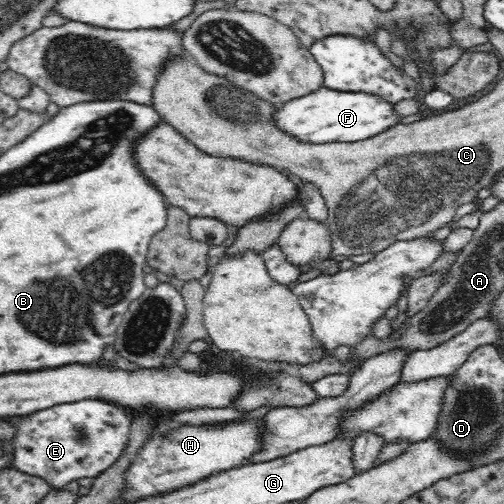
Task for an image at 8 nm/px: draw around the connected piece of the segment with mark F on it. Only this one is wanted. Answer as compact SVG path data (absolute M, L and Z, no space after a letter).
M324 87L314 94L290 100L283 106L276 114L277 126L290 132L290 135L295 135L298 140L311 144L358 142L402 124L402 117L395 112L396 105L376 94L366 92L339 92Z

